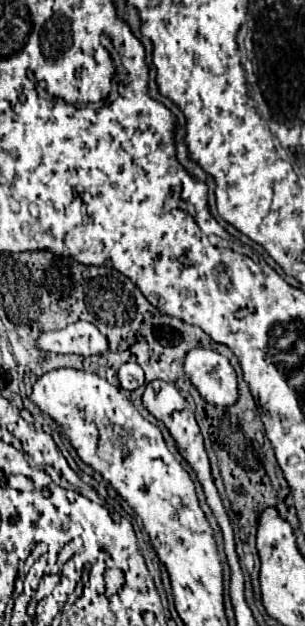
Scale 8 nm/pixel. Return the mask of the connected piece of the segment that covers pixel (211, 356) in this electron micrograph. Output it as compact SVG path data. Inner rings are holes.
M191 349L185 373L207 403L229 407L237 399L237 377L231 363L213 349Z

